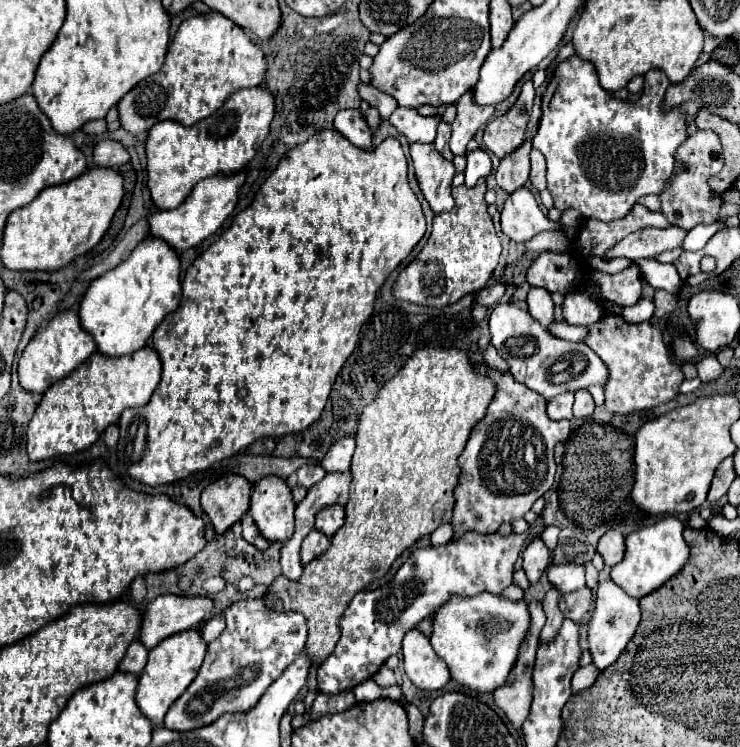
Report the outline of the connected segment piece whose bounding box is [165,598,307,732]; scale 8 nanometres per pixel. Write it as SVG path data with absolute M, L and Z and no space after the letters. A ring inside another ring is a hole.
M245 598L225 610L227 626L219 638L207 644L207 656L187 692L169 708L165 726L169 730L195 730L209 726L223 714L249 712L285 666L305 648L307 622L301 612L275 612L261 598Z

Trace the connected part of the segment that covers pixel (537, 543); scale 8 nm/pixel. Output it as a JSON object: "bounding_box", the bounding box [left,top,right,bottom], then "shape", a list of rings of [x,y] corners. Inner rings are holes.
{"bounding_box":[523,538,551,584],"shape":[[[535,538],[525,550],[523,550],[523,570],[527,574],[529,584],[535,584],[541,574],[545,572],[545,568],[551,562],[551,554],[547,550],[547,546],[543,544],[541,538]]]}

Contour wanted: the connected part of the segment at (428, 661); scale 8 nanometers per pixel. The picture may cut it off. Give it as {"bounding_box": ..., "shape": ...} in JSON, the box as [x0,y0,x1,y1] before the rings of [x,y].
{"bounding_box":[403,630,449,690],"shape":[[[419,630],[403,638],[403,670],[419,690],[439,690],[449,682],[449,670],[439,660],[427,636]]]}

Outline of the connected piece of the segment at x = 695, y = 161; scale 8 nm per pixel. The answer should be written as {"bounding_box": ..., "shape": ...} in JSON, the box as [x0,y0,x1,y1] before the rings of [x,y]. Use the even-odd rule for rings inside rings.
{"bounding_box":[659,130,723,230],"shape":[[[697,130],[681,144],[675,158],[679,160],[679,164],[675,164],[675,176],[671,176],[671,188],[667,188],[667,192],[659,196],[661,212],[669,218],[671,224],[683,230],[691,230],[695,224],[717,222],[721,202],[715,196],[711,196],[711,188],[707,180],[723,168],[723,152],[721,152],[719,136],[715,136],[715,132]]]}

